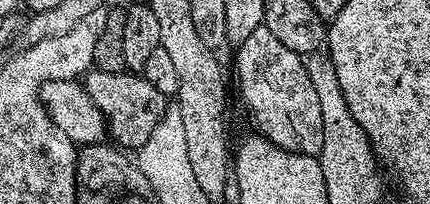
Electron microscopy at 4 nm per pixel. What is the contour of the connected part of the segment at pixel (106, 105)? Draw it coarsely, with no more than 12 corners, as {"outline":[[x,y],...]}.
{"outline":[[91,68],[84,84],[109,140],[148,143],[168,99],[146,77]]}

